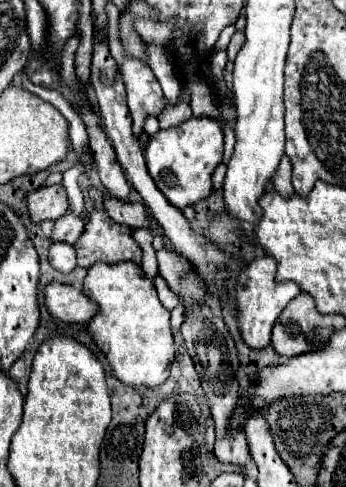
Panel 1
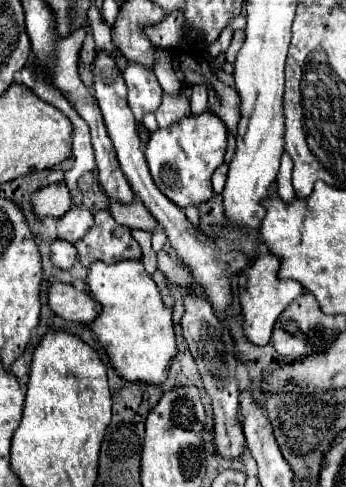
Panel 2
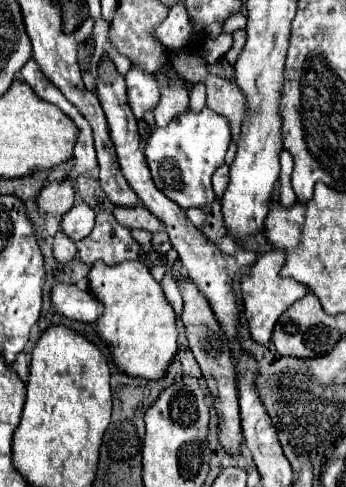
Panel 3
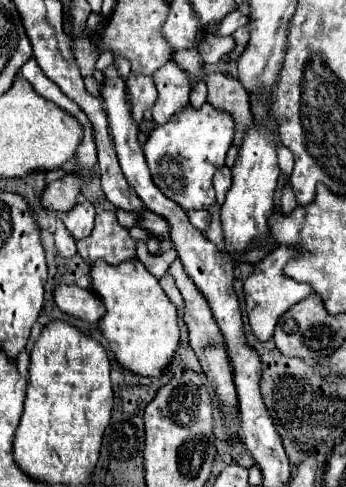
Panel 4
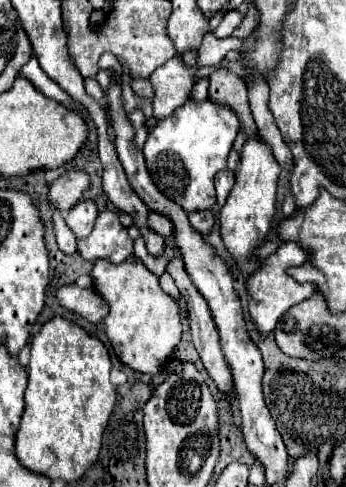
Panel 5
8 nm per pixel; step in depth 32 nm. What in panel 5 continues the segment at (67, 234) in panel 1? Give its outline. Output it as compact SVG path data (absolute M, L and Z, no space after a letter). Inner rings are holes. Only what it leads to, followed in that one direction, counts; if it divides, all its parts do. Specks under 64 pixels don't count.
M82 198L76 206L66 212L66 224L72 228L76 238L86 238L92 232L94 220L98 216L98 208L94 200Z

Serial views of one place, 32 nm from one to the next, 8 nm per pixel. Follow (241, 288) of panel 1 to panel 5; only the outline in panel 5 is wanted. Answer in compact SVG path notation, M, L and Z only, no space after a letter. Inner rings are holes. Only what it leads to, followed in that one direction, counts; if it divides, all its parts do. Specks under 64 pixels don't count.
M286 242L286 244L280 244L280 248L268 256L264 260L264 264L260 266L258 272L254 272L252 280L248 280L248 294L250 294L250 316L254 320L254 326L262 332L262 334L268 334L274 330L278 318L288 310L292 308L294 304L300 304L304 300L308 300L314 292L318 292L316 284L298 284L290 274L288 274L288 268L292 266L302 266L304 262L308 260L308 250L302 248L300 244L296 242Z

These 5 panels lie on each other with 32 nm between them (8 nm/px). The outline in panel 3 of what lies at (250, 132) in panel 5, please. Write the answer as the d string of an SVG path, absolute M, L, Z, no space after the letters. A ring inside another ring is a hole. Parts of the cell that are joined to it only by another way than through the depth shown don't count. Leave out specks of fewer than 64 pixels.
M208 76L204 80L208 88L208 106L226 116L232 124L232 140L237 143L240 138L242 122L246 120L244 94L234 80L226 80L220 76Z

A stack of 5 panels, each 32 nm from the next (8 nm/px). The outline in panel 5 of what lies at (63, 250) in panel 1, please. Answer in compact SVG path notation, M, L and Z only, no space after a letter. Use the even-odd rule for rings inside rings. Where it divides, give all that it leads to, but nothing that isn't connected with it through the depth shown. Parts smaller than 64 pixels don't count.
M54 210L54 230L56 230L58 248L60 248L64 254L74 254L74 252L76 252L76 236L74 236L74 232L68 228L68 224L66 224L66 220L62 218L62 212L60 212L60 210Z

